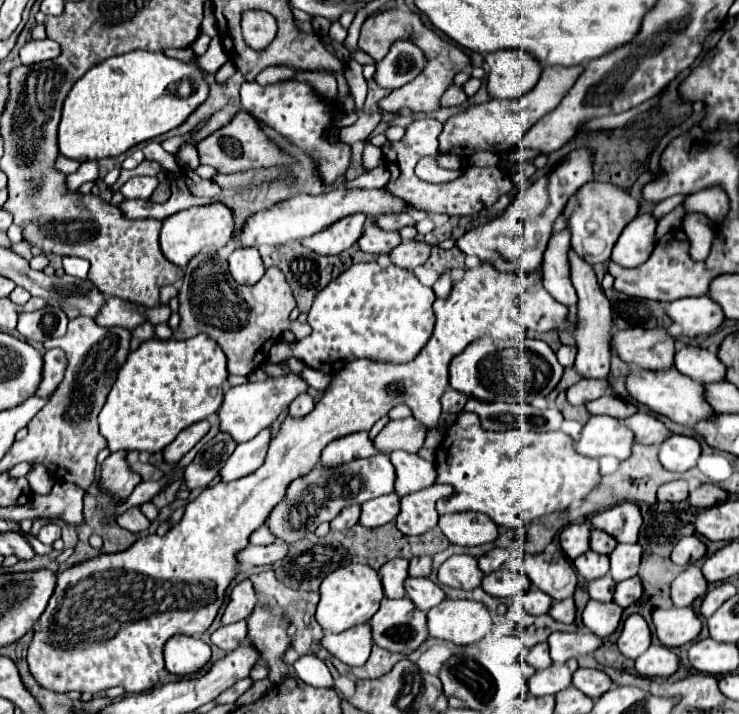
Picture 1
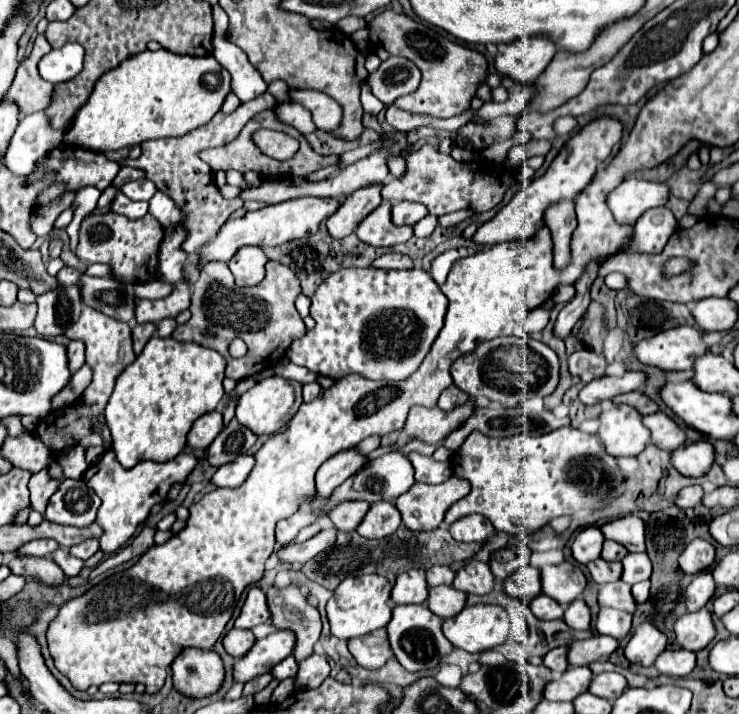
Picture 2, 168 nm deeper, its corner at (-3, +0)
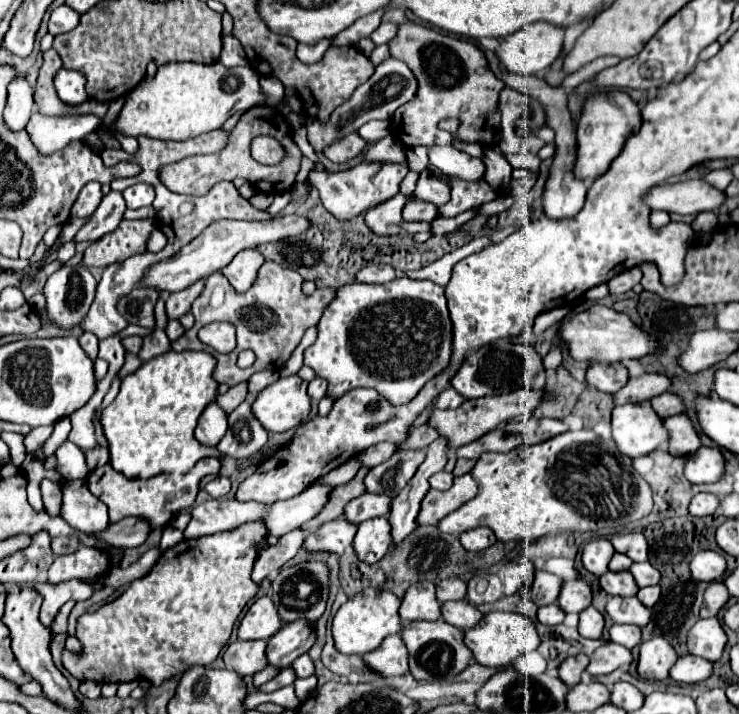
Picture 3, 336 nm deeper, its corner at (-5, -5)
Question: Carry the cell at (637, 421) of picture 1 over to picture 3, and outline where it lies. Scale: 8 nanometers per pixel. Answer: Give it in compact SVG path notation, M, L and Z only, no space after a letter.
M673 415L665 419L665 427L669 429L669 453L671 455L693 455L701 447L701 439L693 427L693 421L687 415Z

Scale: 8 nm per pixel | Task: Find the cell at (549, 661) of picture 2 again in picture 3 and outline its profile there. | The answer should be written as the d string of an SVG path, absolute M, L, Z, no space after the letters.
M575 655L575 657L567 657L561 667L559 667L559 677L565 685L575 687L581 681L581 673L585 671L585 667L589 665L589 657L587 655Z

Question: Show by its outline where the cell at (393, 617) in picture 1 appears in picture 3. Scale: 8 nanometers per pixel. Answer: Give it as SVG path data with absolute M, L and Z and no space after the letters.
M443 619L437 623L409 623L409 627L401 635L409 649L411 675L417 681L451 679L451 677L459 675L471 663L471 651L465 647L463 631L445 623Z

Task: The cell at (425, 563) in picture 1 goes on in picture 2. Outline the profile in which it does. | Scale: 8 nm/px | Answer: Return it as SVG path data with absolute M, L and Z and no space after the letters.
M435 564L431 568L425 570L425 576L427 576L427 584L429 586L437 586L437 584L451 584L455 574L449 566L441 566L441 564Z

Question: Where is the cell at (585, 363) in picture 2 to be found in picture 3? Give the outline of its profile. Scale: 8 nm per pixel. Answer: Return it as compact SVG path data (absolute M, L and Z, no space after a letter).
M593 363L587 369L587 383L603 393L615 393L629 381L629 371L625 365L601 365Z

